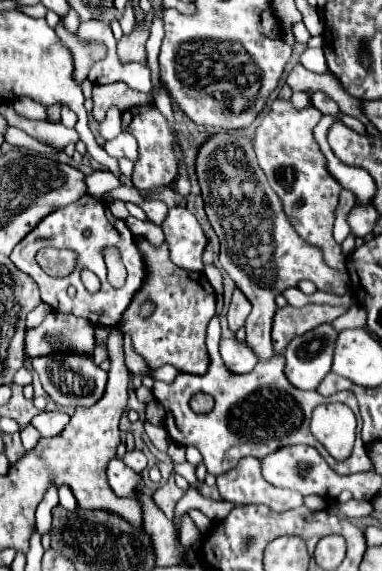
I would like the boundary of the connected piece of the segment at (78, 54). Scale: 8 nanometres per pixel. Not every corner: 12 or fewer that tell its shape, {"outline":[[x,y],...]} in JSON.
{"outline":[[55,26],[75,60],[75,80],[83,82],[95,60],[107,54],[103,42],[83,42],[77,32]]}

